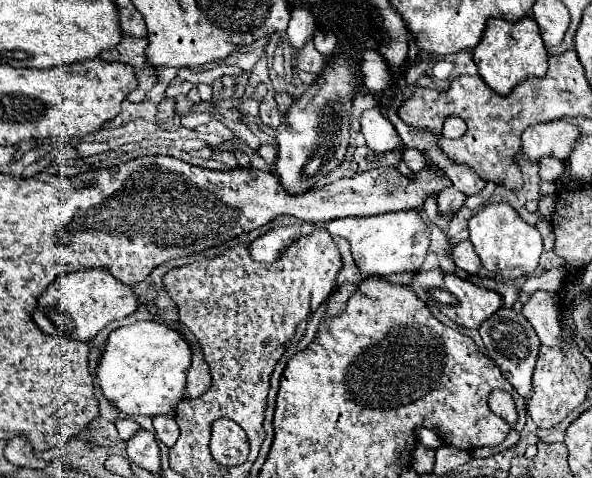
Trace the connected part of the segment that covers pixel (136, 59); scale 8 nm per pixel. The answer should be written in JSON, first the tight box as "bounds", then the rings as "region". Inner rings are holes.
{"bounds":[101,37,151,67],"region":[[[123,37],[119,45],[115,45],[115,55],[113,51],[103,51],[101,57],[105,61],[121,61],[121,63],[129,63],[131,67],[151,67],[145,59],[145,47],[147,47],[147,39],[145,37]]]}

